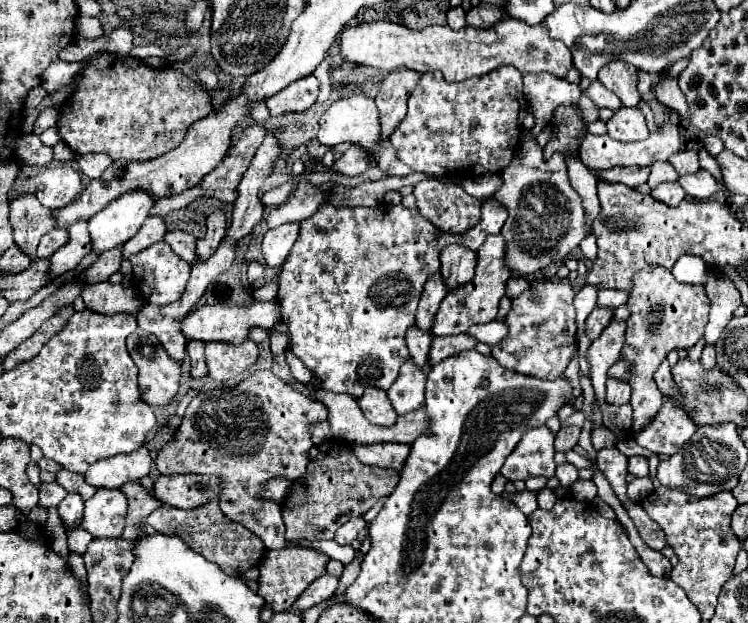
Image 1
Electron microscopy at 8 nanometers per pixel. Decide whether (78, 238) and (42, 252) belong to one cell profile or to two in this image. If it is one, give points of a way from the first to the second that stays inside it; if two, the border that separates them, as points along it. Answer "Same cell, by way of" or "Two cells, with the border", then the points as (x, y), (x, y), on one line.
Two cells, with the border (48, 259), (61, 246), (67, 244), (69, 241), (68, 229)

